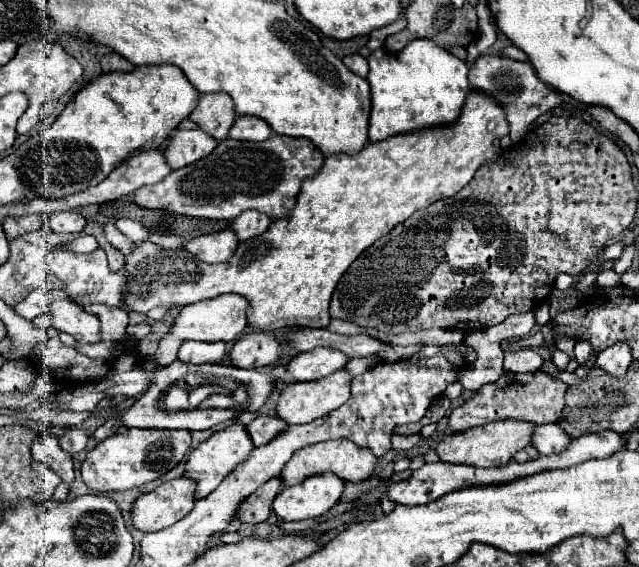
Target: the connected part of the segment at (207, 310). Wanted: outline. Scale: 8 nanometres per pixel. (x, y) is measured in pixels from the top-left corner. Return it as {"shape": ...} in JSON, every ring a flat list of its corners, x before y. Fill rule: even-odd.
{"shape":[[223,294,219,298,201,300,201,302,181,308,171,332,167,332,159,342,159,348,155,354,157,362,161,366,171,364,177,358,177,350,183,340,199,340,199,342,219,342,219,340,233,342,233,340,237,340,239,334,247,326,247,308,249,308,249,300,245,300,243,296,237,296,237,294]]}

